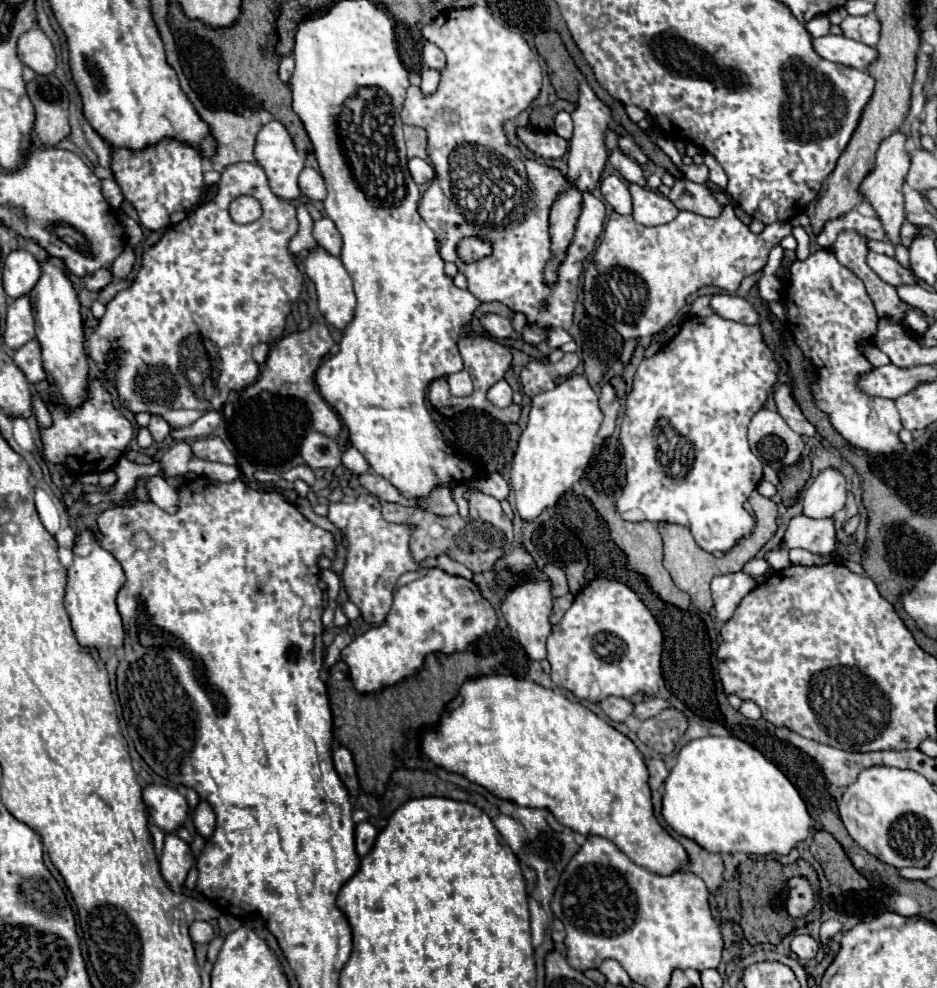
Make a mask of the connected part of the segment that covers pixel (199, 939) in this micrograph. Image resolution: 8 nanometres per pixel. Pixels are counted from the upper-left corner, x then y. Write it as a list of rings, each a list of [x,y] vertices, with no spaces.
[[[193,922],[189,926],[189,936],[193,938],[193,942],[197,944],[209,944],[213,940],[213,928],[209,922]]]

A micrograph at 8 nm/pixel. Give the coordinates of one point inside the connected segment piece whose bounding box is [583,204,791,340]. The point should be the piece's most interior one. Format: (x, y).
(638, 281)

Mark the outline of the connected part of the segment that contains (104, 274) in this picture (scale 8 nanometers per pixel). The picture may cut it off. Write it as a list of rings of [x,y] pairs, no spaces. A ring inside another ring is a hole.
[[[101,268],[101,270],[97,270],[97,272],[89,274],[89,276],[85,276],[85,278],[83,278],[83,284],[85,284],[85,288],[87,288],[87,290],[99,292],[99,290],[103,290],[111,280],[113,280],[111,272],[109,272],[109,270],[105,270],[105,268]]]

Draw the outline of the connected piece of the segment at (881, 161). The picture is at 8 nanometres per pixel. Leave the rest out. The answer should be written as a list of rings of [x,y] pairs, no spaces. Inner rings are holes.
[[[895,132],[893,136],[889,136],[887,140],[881,142],[877,154],[875,154],[875,166],[873,170],[865,176],[865,180],[861,182],[859,186],[859,192],[863,196],[863,200],[867,200],[873,210],[877,212],[879,220],[881,220],[881,226],[889,238],[889,242],[895,246],[895,260],[905,266],[907,270],[909,268],[909,252],[905,250],[905,246],[901,246],[901,238],[899,238],[899,230],[901,230],[901,224],[905,220],[905,210],[903,210],[903,182],[905,182],[905,176],[909,172],[909,154],[905,150],[905,134],[903,132]]]

